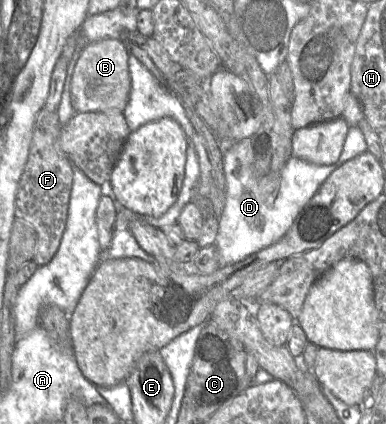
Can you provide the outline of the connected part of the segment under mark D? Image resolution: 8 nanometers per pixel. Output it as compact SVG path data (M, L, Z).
M350 126L341 155L334 164L317 165L291 156L280 172L256 177L249 165L249 138L222 141L220 144L225 174L225 205L214 243L220 266L239 262L280 240L328 176L345 162L368 151L363 132L358 126Z

